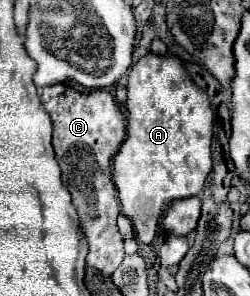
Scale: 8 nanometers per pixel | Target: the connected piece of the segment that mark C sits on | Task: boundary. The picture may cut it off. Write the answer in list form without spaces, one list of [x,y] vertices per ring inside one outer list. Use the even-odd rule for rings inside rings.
[[[49,85],[41,89],[41,101],[53,121],[53,147],[57,163],[63,171],[73,205],[89,237],[87,265],[111,275],[123,261],[123,237],[117,229],[119,201],[111,179],[111,157],[125,139],[125,117],[109,91],[93,91],[83,95],[69,85]]]

